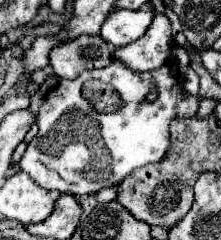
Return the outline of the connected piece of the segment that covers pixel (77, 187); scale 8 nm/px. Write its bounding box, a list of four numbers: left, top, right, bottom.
[19,62,199,196]

